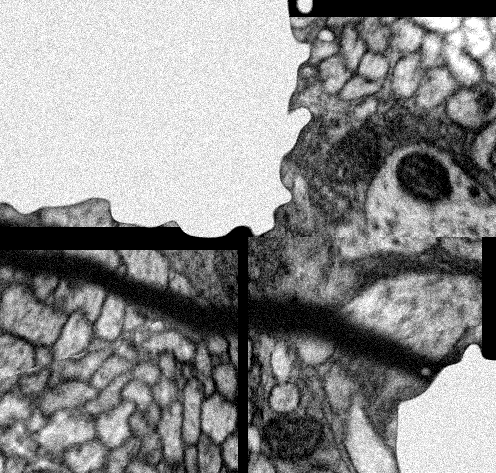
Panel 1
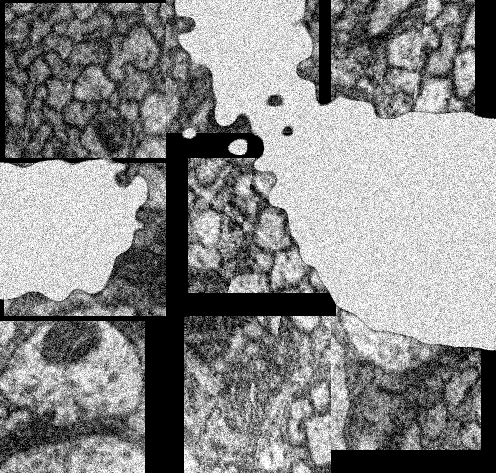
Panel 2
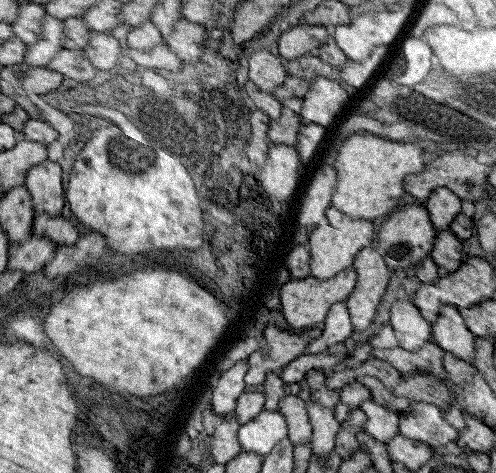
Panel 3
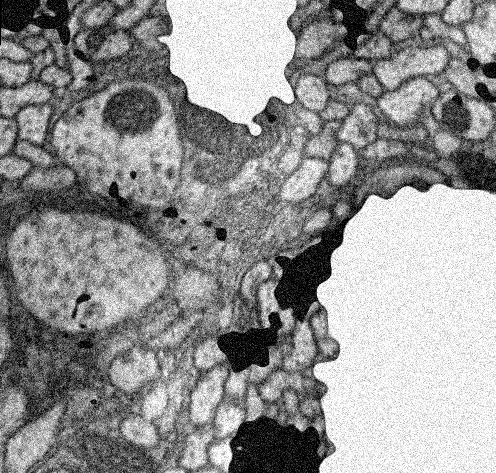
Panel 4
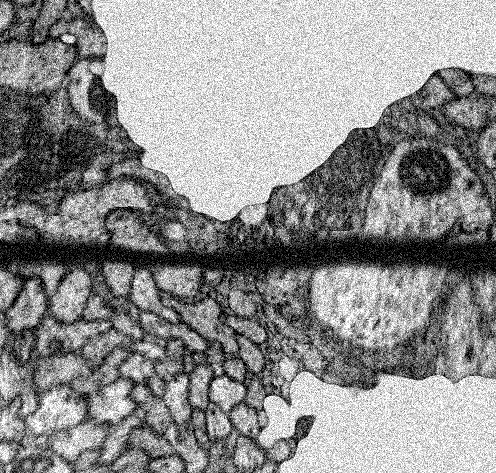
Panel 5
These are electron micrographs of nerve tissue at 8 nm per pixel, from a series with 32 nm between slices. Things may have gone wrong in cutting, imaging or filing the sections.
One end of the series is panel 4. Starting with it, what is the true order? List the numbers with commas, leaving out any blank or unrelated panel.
4, 1, 3, 5, 2

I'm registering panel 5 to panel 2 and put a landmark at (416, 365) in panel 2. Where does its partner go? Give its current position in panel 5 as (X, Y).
(357, 342)

